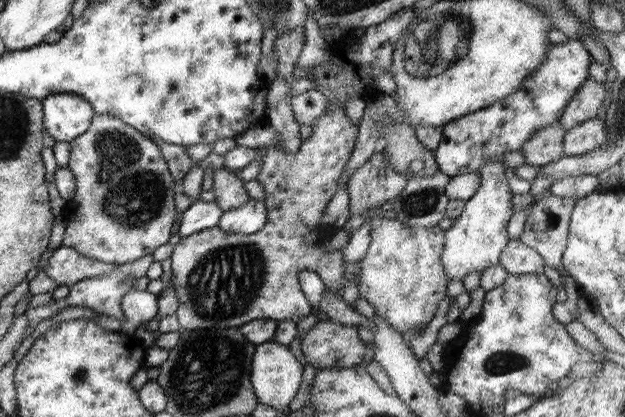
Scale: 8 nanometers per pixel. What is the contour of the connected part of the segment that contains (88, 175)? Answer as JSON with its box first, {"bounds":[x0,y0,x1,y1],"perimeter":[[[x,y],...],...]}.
{"bounds":[61,114,178,265],"perimeter":[[[95,114],[91,120],[89,128],[85,131],[85,134],[73,138],[70,144],[70,159],[66,168],[69,168],[74,175],[76,181],[76,192],[73,198],[66,202],[65,210],[61,214],[63,219],[68,223],[63,236],[62,245],[74,248],[83,256],[107,264],[121,265],[135,262],[135,260],[139,260],[139,258],[143,258],[143,256],[147,256],[147,254],[152,254],[157,248],[159,248],[159,246],[168,244],[168,241],[171,238],[171,232],[173,232],[173,224],[175,224],[178,217],[178,211],[174,206],[174,195],[176,194],[177,189],[175,189],[174,177],[167,167],[166,160],[163,159],[159,145],[149,139],[147,135],[143,135],[137,129],[134,129],[133,126],[129,126],[122,120],[113,118],[113,116],[107,114]]]}

